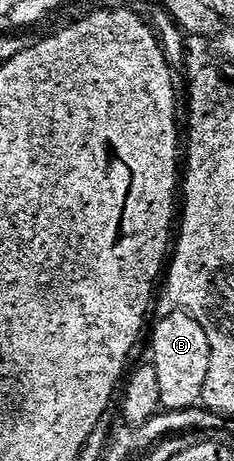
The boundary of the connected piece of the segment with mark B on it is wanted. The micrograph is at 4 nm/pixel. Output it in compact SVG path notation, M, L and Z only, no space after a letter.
M172 308L168 317L163 317L151 329L151 353L149 363L157 371L157 387L159 388L159 403L164 410L189 409L202 398L205 371L209 371L209 339L205 339L205 331L201 323L184 309Z

